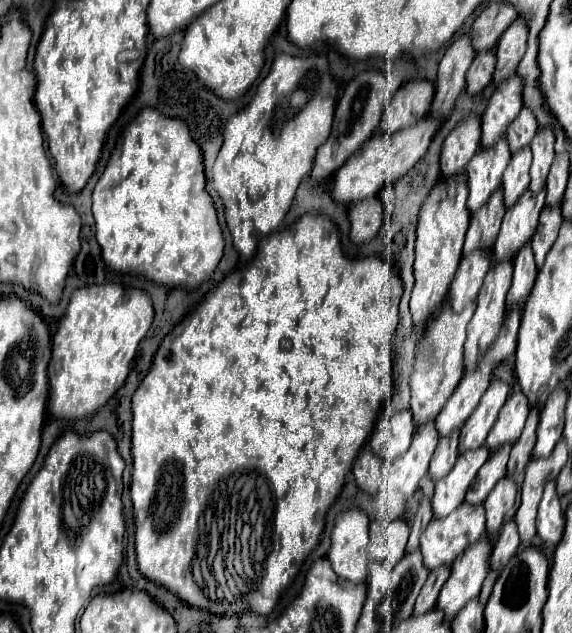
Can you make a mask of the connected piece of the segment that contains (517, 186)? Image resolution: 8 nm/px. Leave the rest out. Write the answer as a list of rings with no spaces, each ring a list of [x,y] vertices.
[[[525,146],[511,156],[509,168],[503,176],[503,194],[505,206],[513,206],[517,198],[529,188],[529,166],[531,166],[531,148]]]

